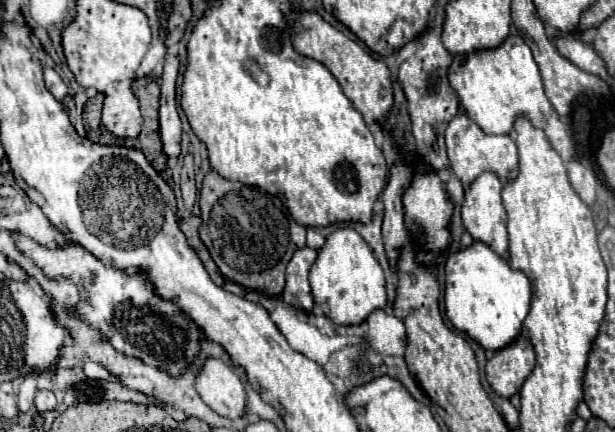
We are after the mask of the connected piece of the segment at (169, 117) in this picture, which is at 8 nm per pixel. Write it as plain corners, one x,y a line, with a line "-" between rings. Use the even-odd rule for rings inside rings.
166,52
164,74
162,74
162,96
160,96
160,136
164,144
164,152
168,158
176,158
180,154
180,116
176,112
176,78
180,60
176,54

